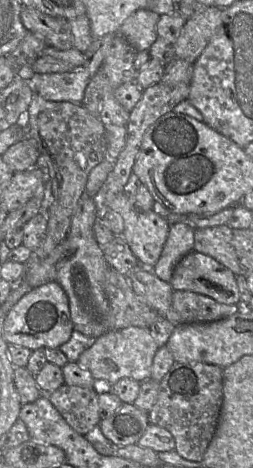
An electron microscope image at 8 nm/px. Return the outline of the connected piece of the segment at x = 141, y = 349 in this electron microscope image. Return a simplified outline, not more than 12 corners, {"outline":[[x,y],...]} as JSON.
{"outline":[[149,328],[103,333],[76,362],[102,387],[151,378]]}

